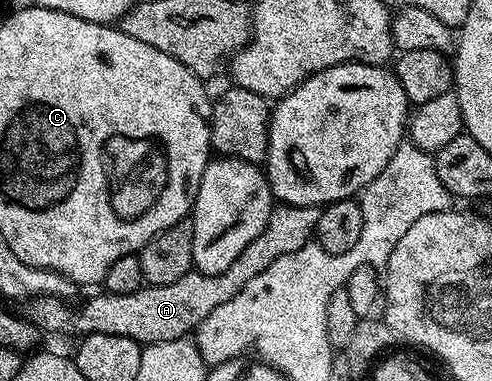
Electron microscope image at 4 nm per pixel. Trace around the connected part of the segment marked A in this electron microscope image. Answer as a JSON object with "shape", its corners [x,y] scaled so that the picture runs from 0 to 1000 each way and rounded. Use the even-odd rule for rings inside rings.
{"shape":[[[559,535],[549,554],[549,572],[528,617],[488,659],[488,669],[455,711],[445,717],[407,717],[388,711],[366,722],[358,743],[291,753],[268,774],[236,774],[201,764],[183,780],[161,811],[142,822],[140,787],[124,780],[65,780],[43,803],[43,829],[53,832],[87,877],[134,874],[144,864],[157,879],[209,874],[211,879],[252,879],[291,908],[309,906],[317,895],[348,895],[360,885],[392,877],[402,853],[447,795],[463,795],[472,774],[480,774],[537,701],[561,690],[569,669],[593,669],[593,659],[610,659],[610,648],[632,640],[640,619],[654,549],[644,538],[575,538]]]}

